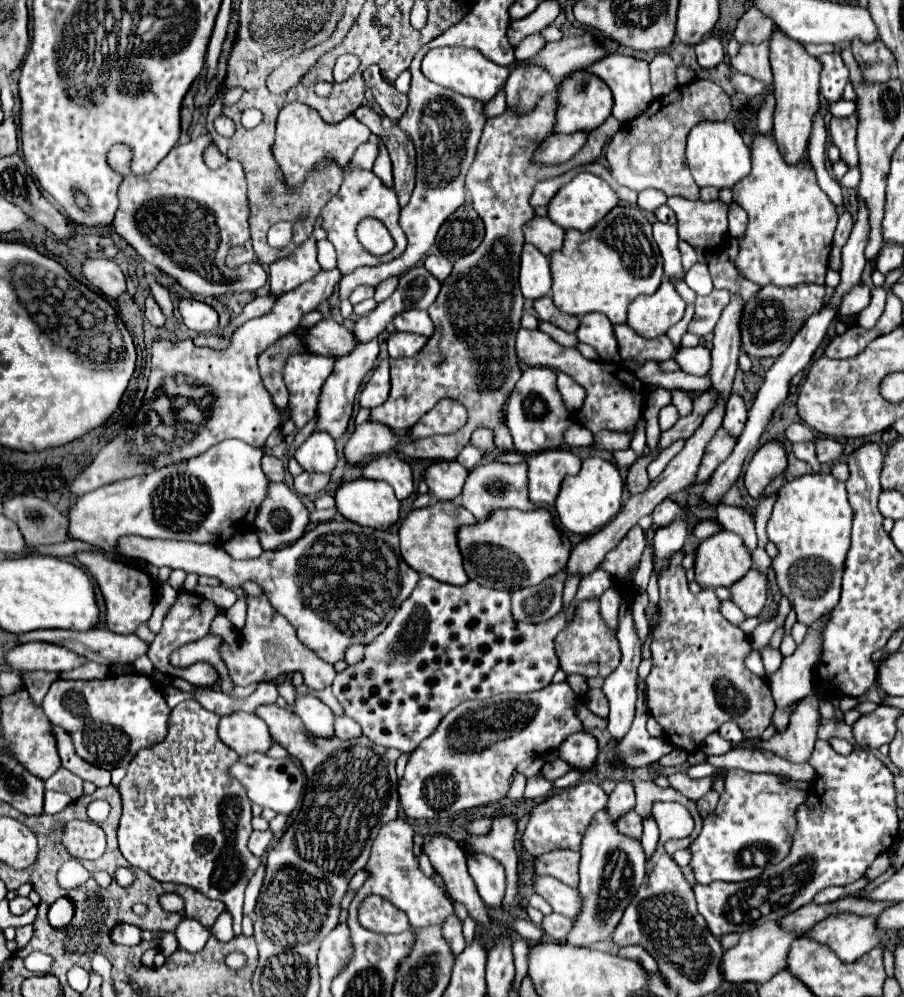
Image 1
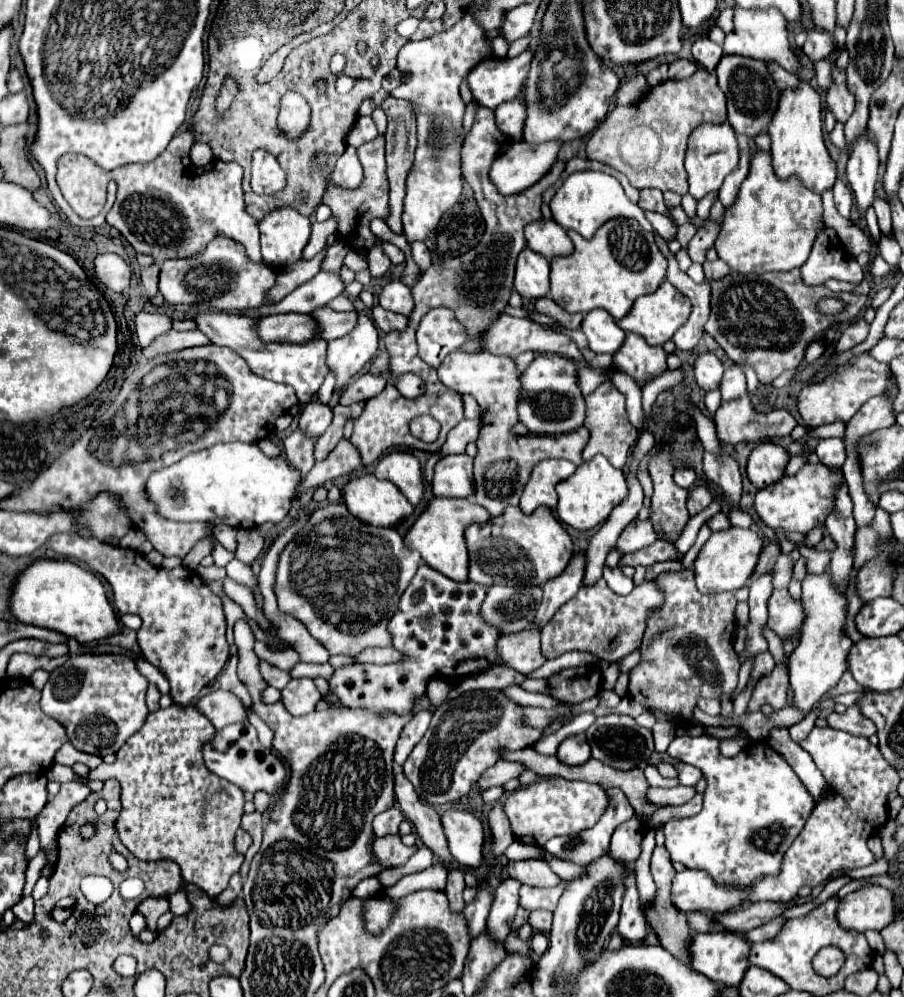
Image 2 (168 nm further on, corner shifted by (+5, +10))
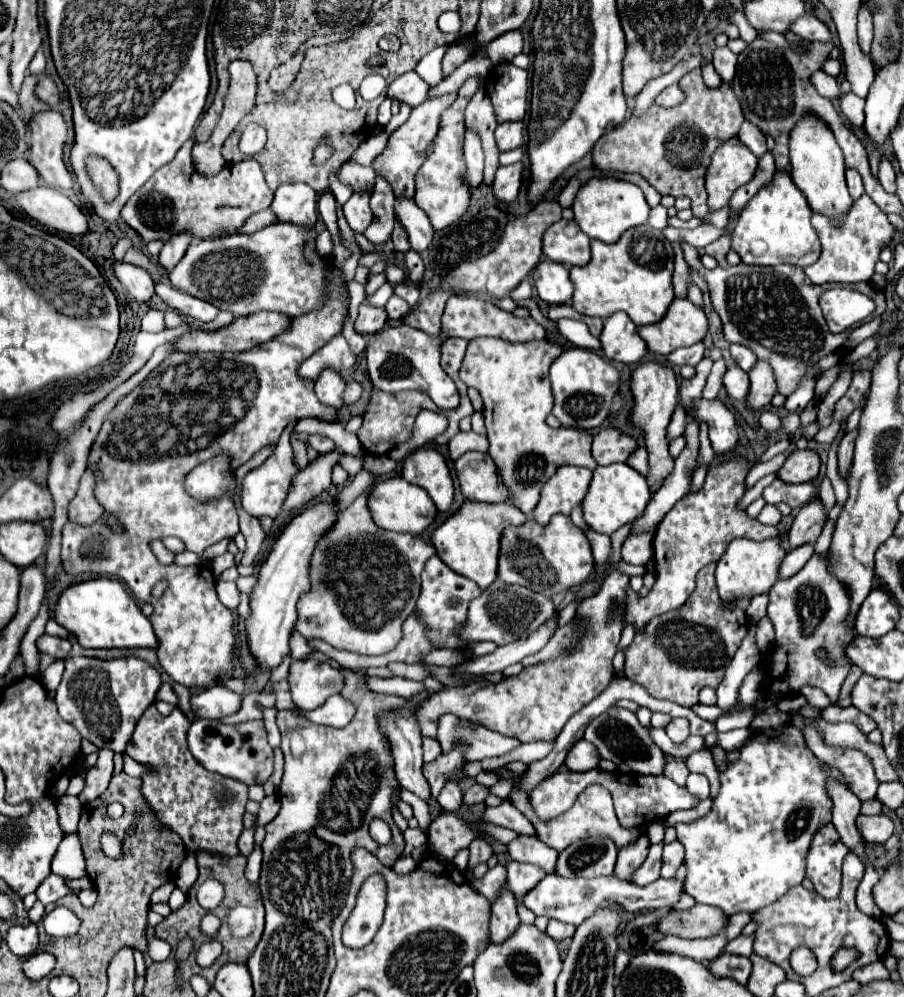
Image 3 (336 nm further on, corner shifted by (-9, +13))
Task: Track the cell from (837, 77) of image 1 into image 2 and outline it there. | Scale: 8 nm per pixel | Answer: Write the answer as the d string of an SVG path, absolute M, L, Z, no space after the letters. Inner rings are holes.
M815 30L815 32L809 34L809 38L803 46L803 52L811 62L821 62L821 60L833 58L833 54L837 52L837 44L831 38L831 34Z

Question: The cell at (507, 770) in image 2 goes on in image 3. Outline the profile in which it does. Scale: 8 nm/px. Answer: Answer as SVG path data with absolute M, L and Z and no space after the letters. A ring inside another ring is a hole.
M471 785L467 791L465 791L465 797L463 797L463 805L475 805L475 803L483 803L485 797L489 795L489 789L483 787L483 785Z

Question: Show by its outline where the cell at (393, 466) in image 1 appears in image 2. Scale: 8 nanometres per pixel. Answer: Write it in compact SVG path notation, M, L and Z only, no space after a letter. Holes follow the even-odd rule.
M389 452L385 454L373 472L377 478L391 480L405 498L417 506L423 498L423 478L421 478L421 464L419 460L409 452Z

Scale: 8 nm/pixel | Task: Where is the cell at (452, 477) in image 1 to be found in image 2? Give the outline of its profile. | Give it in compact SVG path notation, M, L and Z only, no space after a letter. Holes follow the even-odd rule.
M467 454L445 456L435 466L433 494L467 498L473 494L473 458Z

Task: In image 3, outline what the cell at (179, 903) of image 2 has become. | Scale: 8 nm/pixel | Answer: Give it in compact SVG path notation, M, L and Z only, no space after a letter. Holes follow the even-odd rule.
M187 851L185 855L185 861L181 863L179 871L177 871L177 877L175 877L175 885L181 887L183 891L187 891L197 879L197 861L195 861L195 855L191 851Z

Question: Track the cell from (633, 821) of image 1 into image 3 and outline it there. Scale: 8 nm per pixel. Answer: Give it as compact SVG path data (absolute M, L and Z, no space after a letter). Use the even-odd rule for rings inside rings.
M641 835L631 847L621 849L619 855L617 855L617 863L615 863L615 877L623 879L623 881L629 881L631 875L647 859L647 851L649 851L647 835Z

